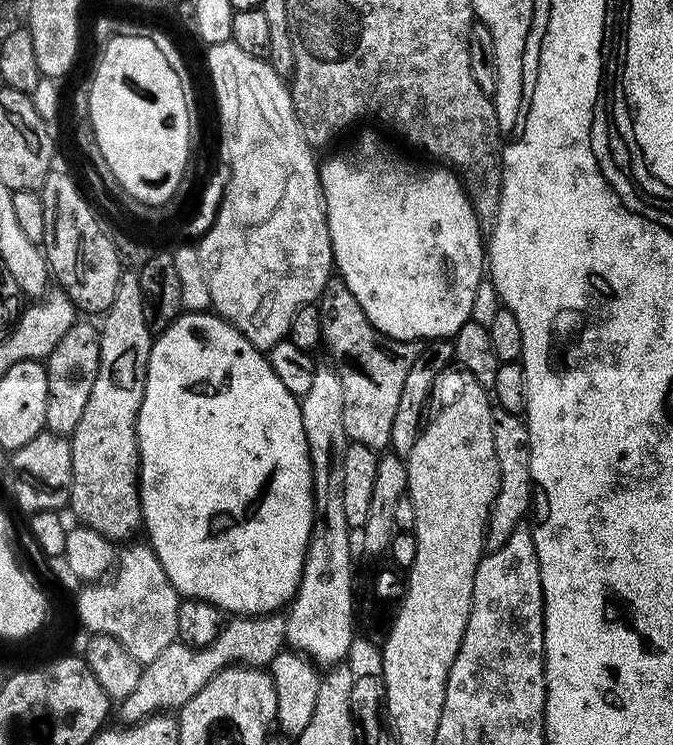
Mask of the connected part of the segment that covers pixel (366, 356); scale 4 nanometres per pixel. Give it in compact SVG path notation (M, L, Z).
M339 278L329 279L328 285L320 294L318 307L322 318L322 344L325 349L328 347L328 352L332 355L332 364L336 367L334 376L342 386L344 429L349 441L373 450L387 449L392 443L390 430L394 426L398 398L402 398L402 386L406 383L406 374L410 374L410 366L414 366L421 345L411 340L395 340L378 331L366 318L362 306L358 306L358 298L354 298L354 294Z

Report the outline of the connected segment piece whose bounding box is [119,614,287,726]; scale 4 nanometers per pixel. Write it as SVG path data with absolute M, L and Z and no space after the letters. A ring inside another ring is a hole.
M261 614L251 619L249 624L244 623L242 618L232 620L232 628L224 624L228 632L222 627L219 629L216 640L213 641L215 648L212 648L212 652L205 652L203 648L193 648L188 652L191 648L188 644L183 644L180 648L166 646L158 658L143 665L138 686L134 686L131 694L119 705L123 723L135 726L141 720L183 708L186 702L190 702L190 698L194 698L194 694L198 694L198 690L202 690L225 668L243 666L267 669L274 657L285 651L285 617L280 614Z

